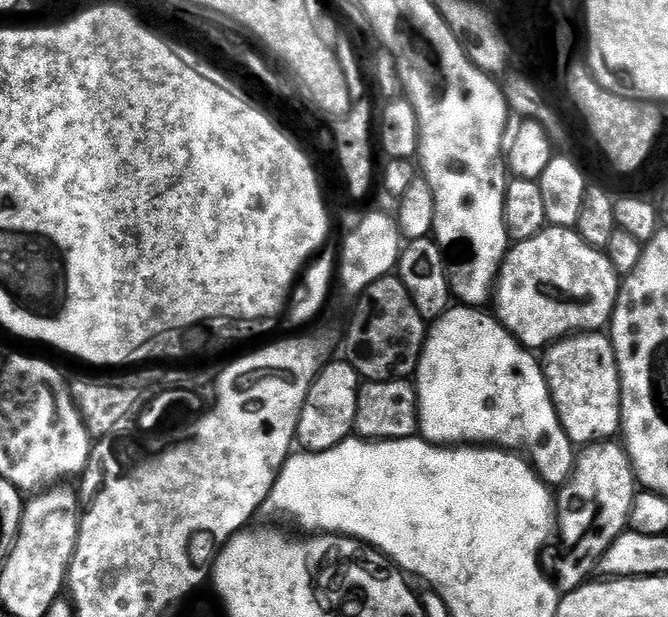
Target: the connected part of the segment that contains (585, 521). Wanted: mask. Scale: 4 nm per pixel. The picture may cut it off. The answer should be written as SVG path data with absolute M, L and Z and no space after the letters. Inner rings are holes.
M597 442L587 445L576 457L576 469L558 492L558 540L560 536L560 557L556 560L554 583L561 593L589 583L588 576L597 571L602 554L628 528L632 503L638 491L636 469L628 456L628 449L620 442Z

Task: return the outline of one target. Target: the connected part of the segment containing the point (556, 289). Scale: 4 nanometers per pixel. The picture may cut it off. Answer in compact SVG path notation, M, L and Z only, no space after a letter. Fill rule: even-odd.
M545 227L534 238L526 238L509 247L494 285L494 315L520 344L529 350L547 349L557 340L573 334L600 332L609 327L622 280L601 249L590 246L571 228Z

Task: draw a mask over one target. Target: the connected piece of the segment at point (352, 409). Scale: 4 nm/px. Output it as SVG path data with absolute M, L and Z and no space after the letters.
M343 358L332 360L329 364L327 361L321 367L320 373L310 386L310 394L306 394L306 402L302 406L302 414L296 431L296 439L303 451L330 450L353 435L361 383L360 375L354 370L354 366L350 366Z

